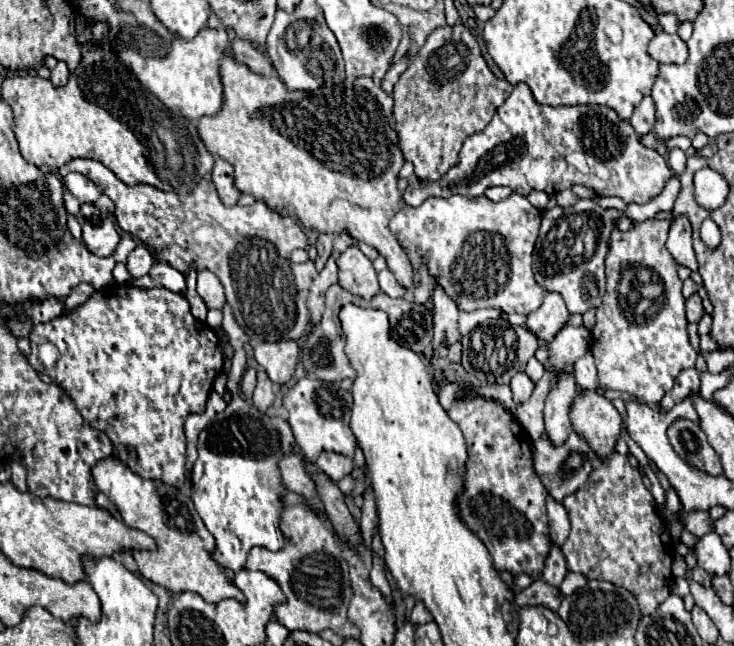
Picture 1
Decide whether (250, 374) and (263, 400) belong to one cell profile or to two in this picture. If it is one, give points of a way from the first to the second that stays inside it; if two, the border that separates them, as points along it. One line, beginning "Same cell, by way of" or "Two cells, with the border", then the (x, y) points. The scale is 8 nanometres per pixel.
Two cells, with the border (250, 400), (253, 396), (257, 384), (256, 366)

